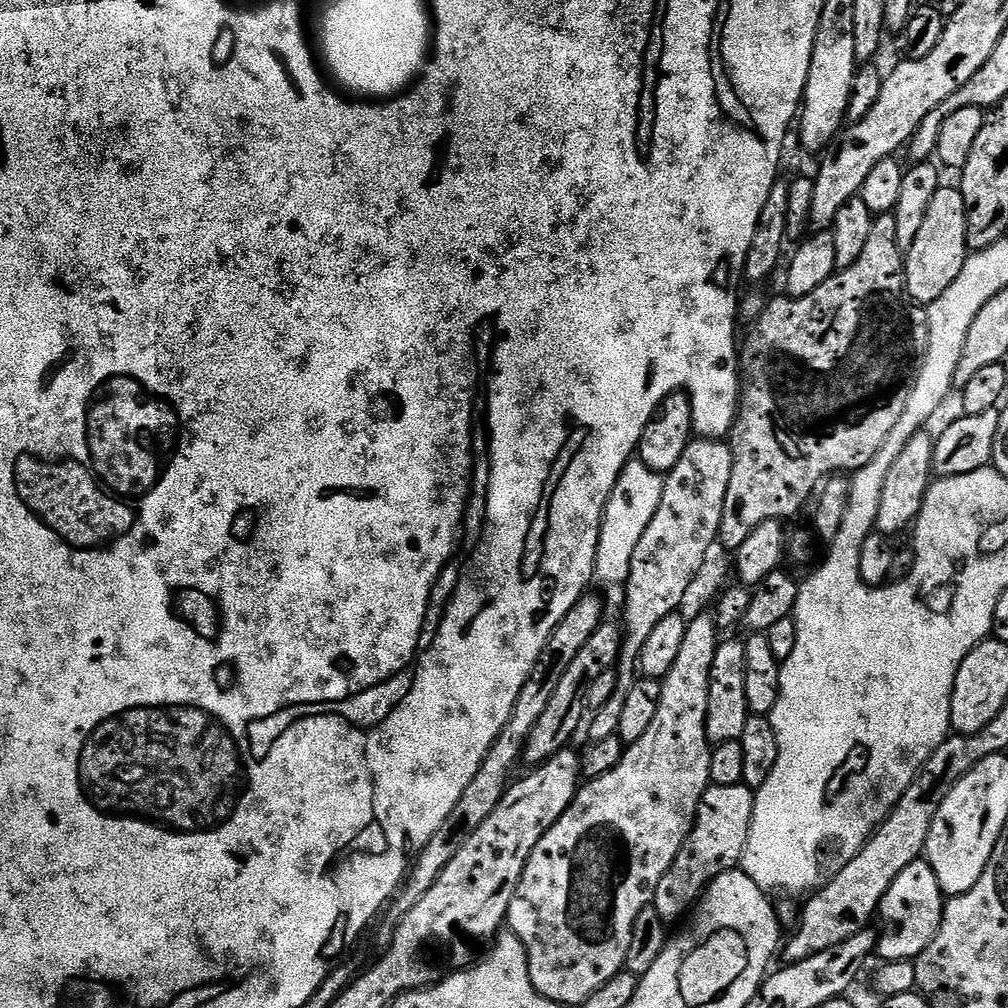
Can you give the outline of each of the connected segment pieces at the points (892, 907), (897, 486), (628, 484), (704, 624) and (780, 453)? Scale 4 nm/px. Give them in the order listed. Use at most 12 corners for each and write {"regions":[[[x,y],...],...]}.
{"regions":[[[921,858],[886,890],[875,955],[910,960],[934,942],[946,897]],[[917,430],[884,470],[875,531],[909,531],[934,479],[933,433]],[[640,459],[604,507],[597,581],[623,585],[662,502],[664,476]],[[711,615],[658,714],[534,846],[508,907],[530,982],[582,1006],[712,784]],[[894,218],[738,352],[719,547],[890,438],[928,349]]]}

